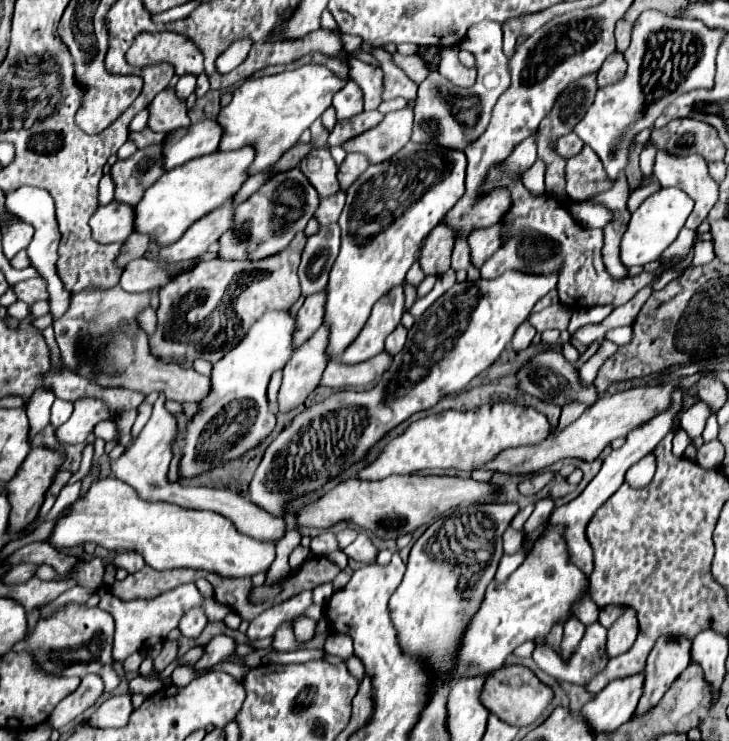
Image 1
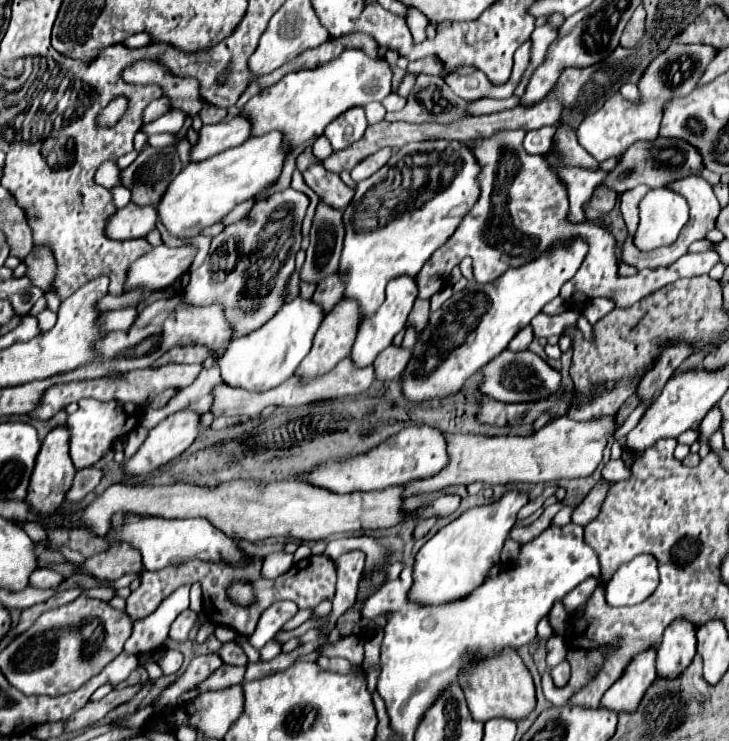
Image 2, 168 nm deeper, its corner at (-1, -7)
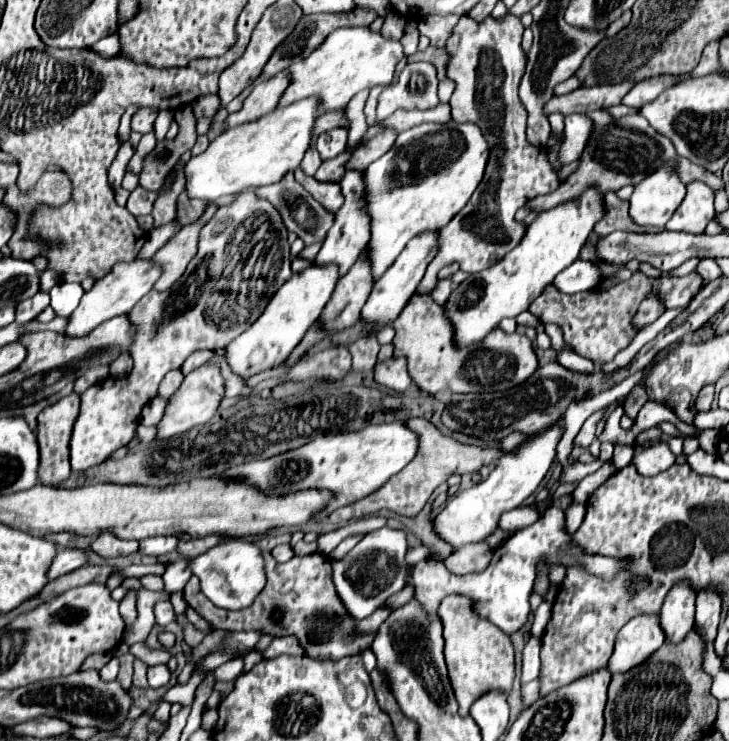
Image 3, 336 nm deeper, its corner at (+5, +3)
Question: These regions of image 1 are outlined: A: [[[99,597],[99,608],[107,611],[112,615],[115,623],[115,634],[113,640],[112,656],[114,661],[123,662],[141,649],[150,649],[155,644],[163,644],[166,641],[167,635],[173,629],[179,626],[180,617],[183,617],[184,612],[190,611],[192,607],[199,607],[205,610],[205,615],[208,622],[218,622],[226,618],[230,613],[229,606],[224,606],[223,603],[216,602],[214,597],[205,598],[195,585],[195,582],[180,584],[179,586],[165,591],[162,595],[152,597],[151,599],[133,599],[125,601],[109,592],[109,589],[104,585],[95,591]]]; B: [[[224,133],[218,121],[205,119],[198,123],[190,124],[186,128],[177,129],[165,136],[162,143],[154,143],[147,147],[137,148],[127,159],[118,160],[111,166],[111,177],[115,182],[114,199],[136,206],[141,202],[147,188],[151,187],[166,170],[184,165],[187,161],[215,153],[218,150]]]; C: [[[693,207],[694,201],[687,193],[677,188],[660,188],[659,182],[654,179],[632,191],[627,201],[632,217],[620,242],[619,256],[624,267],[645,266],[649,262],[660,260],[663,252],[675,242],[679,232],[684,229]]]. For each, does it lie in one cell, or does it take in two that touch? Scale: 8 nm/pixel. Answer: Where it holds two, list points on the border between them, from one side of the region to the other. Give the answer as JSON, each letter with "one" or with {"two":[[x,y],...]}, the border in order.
{"A":"one","B":{"two":[[162,142],[162,159],[165,170]]},"C":{"two":[[660,188],[649,194],[632,212]]}}

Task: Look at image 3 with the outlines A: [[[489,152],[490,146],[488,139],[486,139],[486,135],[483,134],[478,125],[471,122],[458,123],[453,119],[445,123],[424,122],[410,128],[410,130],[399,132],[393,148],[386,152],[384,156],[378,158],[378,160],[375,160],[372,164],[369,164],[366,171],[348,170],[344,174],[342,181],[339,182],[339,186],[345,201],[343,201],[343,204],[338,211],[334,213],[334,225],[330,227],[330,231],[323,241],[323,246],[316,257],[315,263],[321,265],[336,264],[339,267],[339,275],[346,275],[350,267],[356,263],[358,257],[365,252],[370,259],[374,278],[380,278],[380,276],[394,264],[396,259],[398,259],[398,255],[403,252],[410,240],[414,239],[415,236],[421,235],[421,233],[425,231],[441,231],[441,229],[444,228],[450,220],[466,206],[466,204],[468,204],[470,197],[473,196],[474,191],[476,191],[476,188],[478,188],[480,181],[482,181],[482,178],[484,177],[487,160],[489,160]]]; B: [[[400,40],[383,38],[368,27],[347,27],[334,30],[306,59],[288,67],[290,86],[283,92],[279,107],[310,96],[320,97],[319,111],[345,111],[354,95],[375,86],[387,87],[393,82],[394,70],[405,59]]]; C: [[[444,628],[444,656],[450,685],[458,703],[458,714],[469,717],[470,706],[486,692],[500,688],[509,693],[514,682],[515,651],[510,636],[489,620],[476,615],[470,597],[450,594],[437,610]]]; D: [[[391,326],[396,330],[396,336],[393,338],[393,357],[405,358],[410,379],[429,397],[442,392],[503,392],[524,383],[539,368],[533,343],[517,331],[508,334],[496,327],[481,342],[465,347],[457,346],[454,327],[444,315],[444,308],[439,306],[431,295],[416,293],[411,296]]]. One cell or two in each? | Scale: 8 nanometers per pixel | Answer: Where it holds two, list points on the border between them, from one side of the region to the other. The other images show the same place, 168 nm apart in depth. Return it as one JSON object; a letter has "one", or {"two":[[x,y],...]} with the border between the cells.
{"A":{"two":[[364,171],[365,209],[370,218],[370,238],[364,251]]},"B":"one","C":"one","D":"one"}

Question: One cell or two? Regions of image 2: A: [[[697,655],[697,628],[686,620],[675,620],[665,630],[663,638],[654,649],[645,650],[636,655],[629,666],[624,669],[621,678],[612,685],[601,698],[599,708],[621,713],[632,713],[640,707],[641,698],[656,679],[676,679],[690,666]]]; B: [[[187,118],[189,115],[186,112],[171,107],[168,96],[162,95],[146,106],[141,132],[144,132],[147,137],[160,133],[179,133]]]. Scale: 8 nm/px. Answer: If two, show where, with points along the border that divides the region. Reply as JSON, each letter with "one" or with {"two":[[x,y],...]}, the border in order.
{"A":{"two":[[656,647],[654,664],[657,678]]},"B":{"two":[[171,107],[156,119],[143,124]]}}

